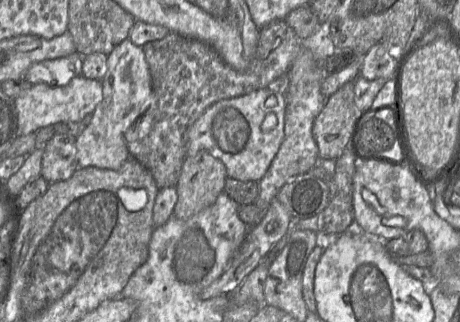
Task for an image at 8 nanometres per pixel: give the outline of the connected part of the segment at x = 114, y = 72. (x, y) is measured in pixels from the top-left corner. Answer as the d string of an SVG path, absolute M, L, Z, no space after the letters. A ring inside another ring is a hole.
M129 39L123 40L108 54L107 65L107 72L101 79L103 98L93 111L90 122L76 136L76 159L80 168L116 170L127 161L130 153L124 135L142 115L152 95L152 77L142 47L133 44Z

